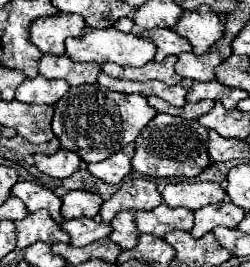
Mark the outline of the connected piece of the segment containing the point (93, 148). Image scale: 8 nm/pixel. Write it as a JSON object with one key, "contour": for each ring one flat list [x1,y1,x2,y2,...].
{"contour":[[84,84,72,86,66,96,56,102,52,130,64,150,76,152,84,162,102,162,122,146,134,142,140,130,156,114,158,112,152,110,140,94,106,92,106,88,100,88,98,84]]}

